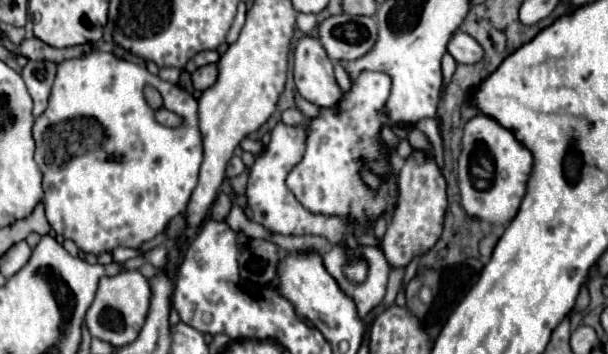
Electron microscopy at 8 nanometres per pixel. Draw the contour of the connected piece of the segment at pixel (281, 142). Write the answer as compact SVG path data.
M305 120L301 126L287 126L279 122L271 130L271 142L265 146L265 150L257 156L247 184L247 200L253 210L253 220L263 224L265 228L287 234L287 236L303 236L303 234L317 234L327 238L331 244L339 244L345 236L345 222L337 220L337 216L313 216L313 212L305 212L293 192L287 188L285 178L291 172L295 164L301 162L305 152L305 134L307 134L309 120Z

